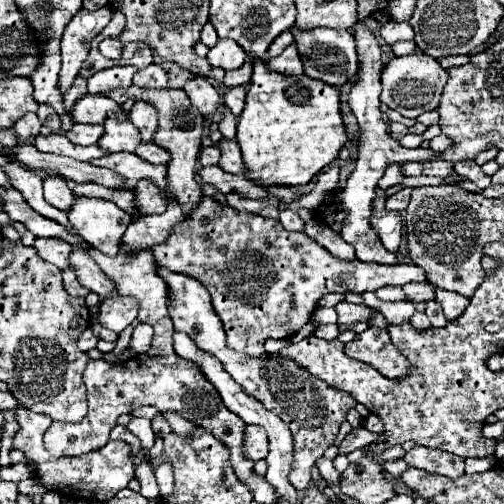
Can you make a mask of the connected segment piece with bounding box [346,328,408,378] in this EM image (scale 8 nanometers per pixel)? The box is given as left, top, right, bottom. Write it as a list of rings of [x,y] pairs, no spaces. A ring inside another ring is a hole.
[[[368,328],[346,344],[346,354],[354,360],[362,360],[378,368],[384,376],[398,378],[408,370],[408,360],[396,350],[386,330]]]

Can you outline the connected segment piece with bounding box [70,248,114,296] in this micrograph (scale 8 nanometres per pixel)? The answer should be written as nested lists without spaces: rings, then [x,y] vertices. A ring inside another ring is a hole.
[[[74,248],[70,260],[74,268],[78,268],[76,276],[84,288],[96,292],[98,296],[110,296],[114,292],[114,282],[102,270],[98,270],[98,264],[94,264],[94,260],[88,258],[88,254],[82,248]]]

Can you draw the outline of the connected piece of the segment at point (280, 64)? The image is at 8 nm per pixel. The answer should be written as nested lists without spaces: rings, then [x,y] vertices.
[[[292,42],[280,56],[268,60],[270,70],[282,72],[282,74],[304,74],[304,66],[296,48],[296,42]]]

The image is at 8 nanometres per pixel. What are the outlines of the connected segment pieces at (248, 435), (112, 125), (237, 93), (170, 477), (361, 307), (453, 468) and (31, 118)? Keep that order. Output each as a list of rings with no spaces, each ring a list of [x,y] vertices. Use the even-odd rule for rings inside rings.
[[[244,426],[244,454],[250,460],[266,458],[266,430],[262,426]]]
[[[110,118],[110,122],[104,122],[104,136],[98,140],[98,146],[106,152],[134,152],[140,142],[142,136],[130,120],[114,122],[114,118]]]
[[[238,86],[238,88],[230,88],[224,94],[224,104],[232,110],[234,116],[240,116],[244,110],[244,98],[246,98],[246,88]]]
[[[168,462],[160,464],[156,470],[156,480],[158,480],[158,486],[160,486],[160,496],[170,496],[172,490],[174,490],[174,474],[172,474],[172,466]]]
[[[338,302],[336,306],[338,312],[338,324],[358,324],[358,322],[368,322],[378,310],[366,306],[366,304],[350,304],[350,302]]]
[[[414,446],[404,456],[408,466],[422,468],[432,474],[442,474],[448,478],[458,478],[464,474],[464,458],[458,458],[450,452],[438,450],[438,448],[426,448],[426,446]]]
[[[26,114],[14,124],[14,132],[18,134],[18,142],[32,142],[40,132],[40,120],[36,114]]]

